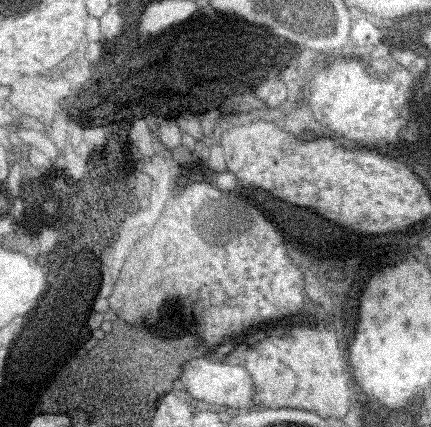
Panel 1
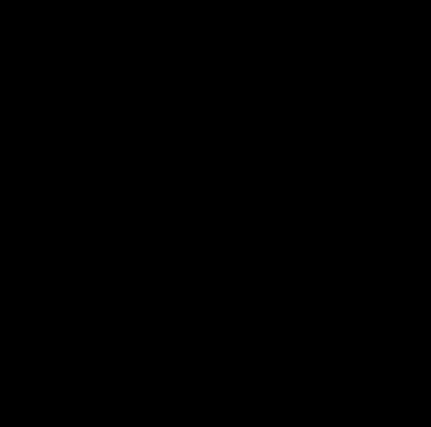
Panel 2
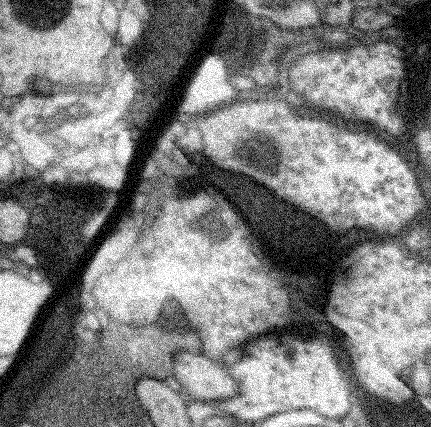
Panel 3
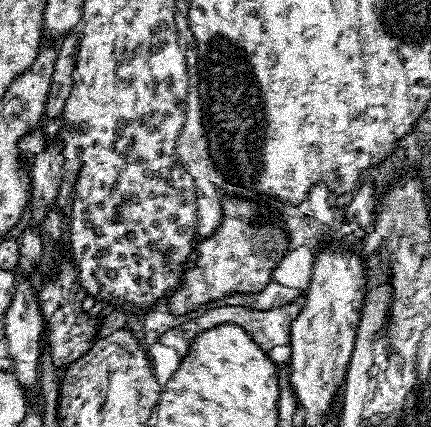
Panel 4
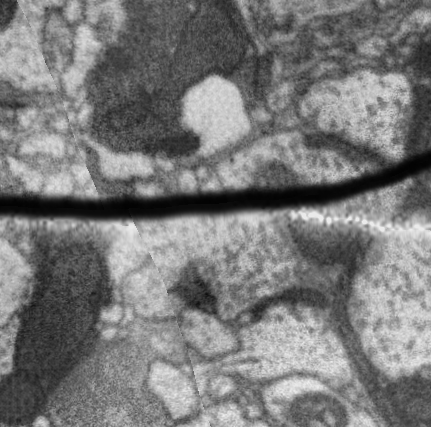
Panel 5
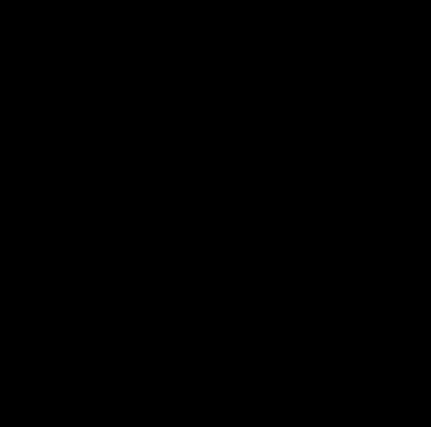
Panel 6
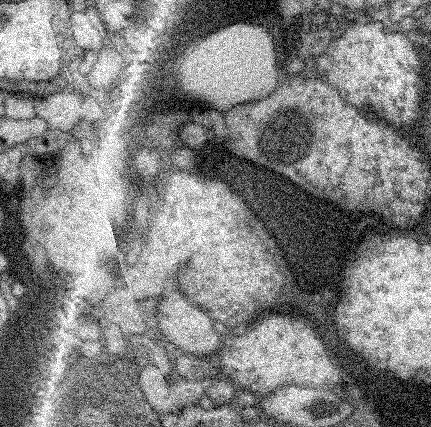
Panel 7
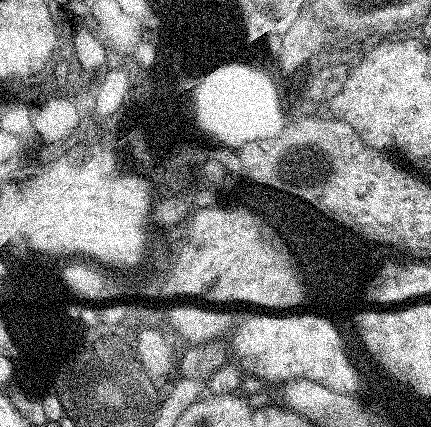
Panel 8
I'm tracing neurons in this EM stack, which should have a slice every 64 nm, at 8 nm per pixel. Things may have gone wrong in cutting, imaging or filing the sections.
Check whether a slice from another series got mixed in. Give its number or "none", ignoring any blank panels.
4

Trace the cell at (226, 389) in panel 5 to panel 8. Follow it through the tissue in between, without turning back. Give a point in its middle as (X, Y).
(226, 378)

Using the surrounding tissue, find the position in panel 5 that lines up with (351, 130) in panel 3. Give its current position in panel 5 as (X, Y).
(354, 159)

